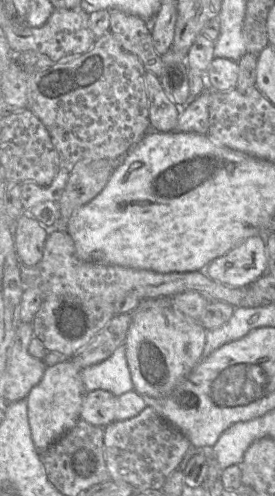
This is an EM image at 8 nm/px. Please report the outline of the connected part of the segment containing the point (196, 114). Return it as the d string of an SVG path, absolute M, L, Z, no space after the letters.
M205 89L195 99L189 99L188 104L180 109L177 130L198 134L208 134L209 105L213 90Z

